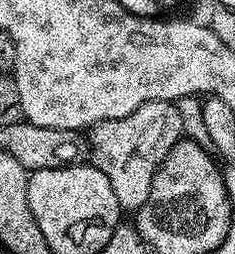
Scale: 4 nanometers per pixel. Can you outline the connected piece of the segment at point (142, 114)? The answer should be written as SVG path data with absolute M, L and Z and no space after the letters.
M153 101L152 103L144 103L140 107L136 107L136 111L132 111L132 115L124 115L124 119L112 119L105 121L99 125L93 126L88 133L88 153L92 158L93 165L100 171L104 171L104 175L108 175L108 183L112 183L112 191L116 191L116 199L120 203L123 211L136 211L140 207L144 207L144 203L148 203L148 191L152 191L152 181L156 175L156 171L162 166L162 160L168 155L168 151L172 151L172 147L176 147L178 141L183 140L182 133L182 113L178 110L179 106L173 101Z

